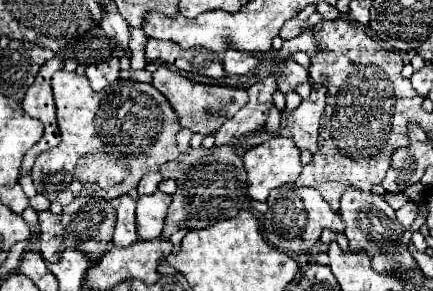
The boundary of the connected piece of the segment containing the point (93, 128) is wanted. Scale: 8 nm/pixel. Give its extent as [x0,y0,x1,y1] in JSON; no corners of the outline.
[32,71,180,205]

